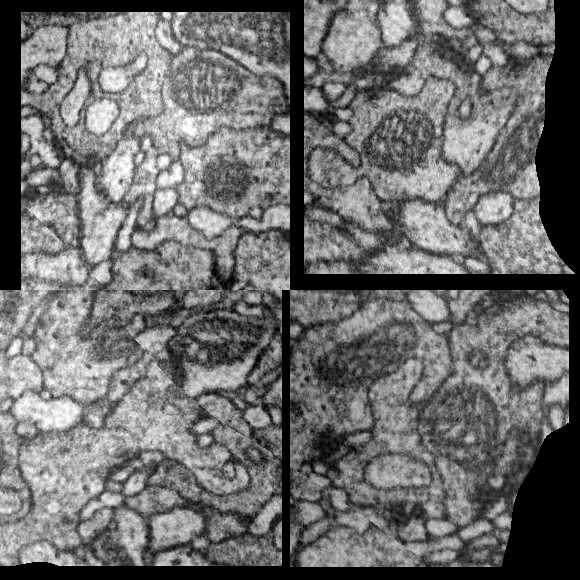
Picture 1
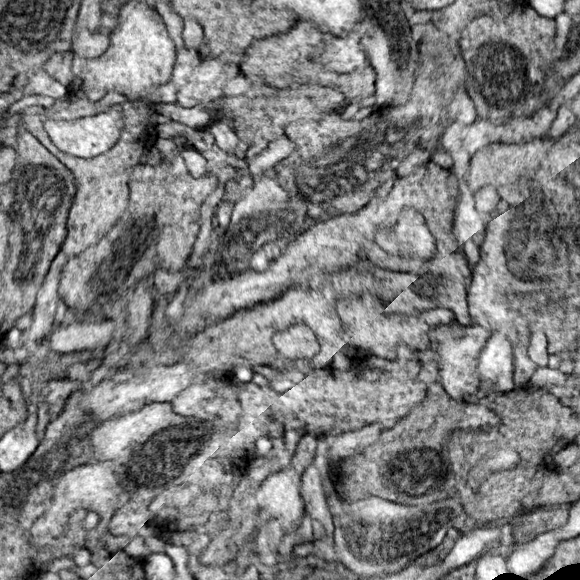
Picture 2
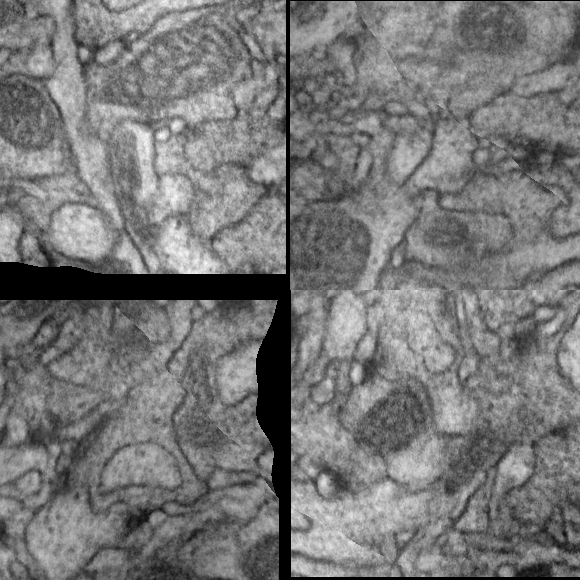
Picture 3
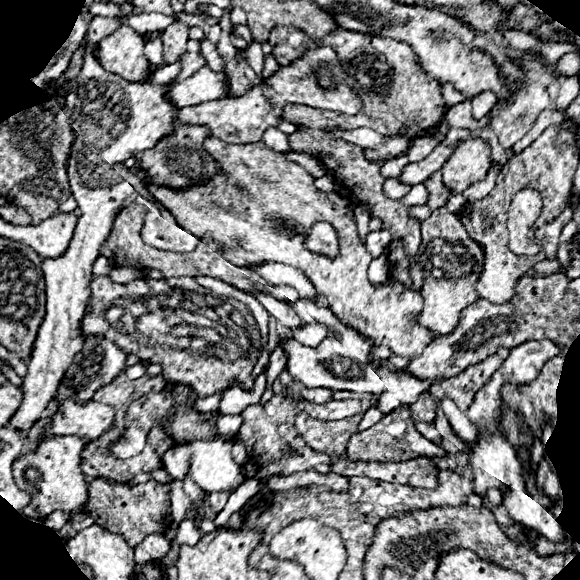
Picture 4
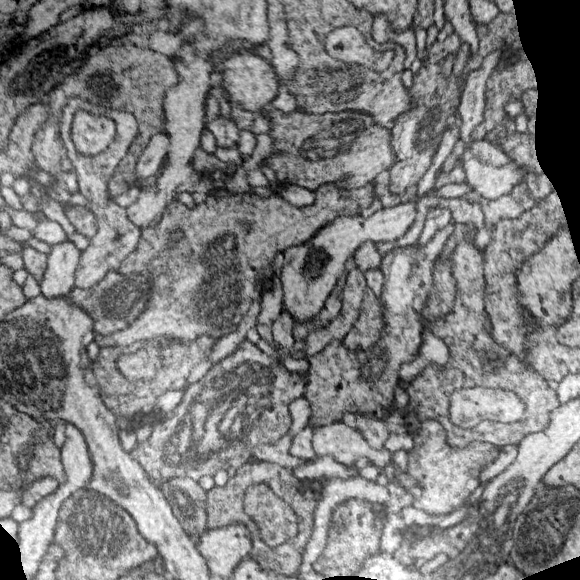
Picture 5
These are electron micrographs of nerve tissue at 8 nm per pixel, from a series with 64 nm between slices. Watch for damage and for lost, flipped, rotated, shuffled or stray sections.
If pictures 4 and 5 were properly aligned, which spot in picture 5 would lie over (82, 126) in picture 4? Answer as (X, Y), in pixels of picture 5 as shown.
(29, 365)

